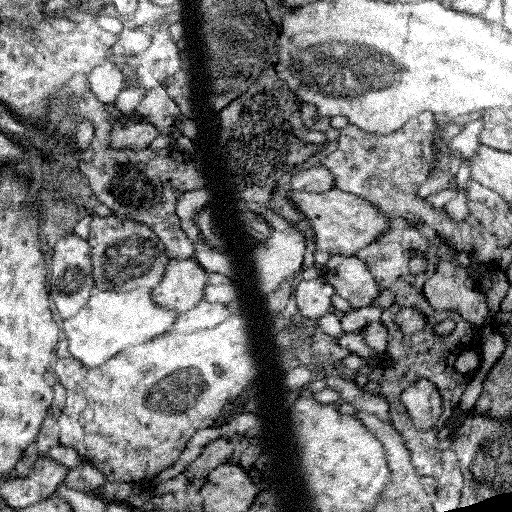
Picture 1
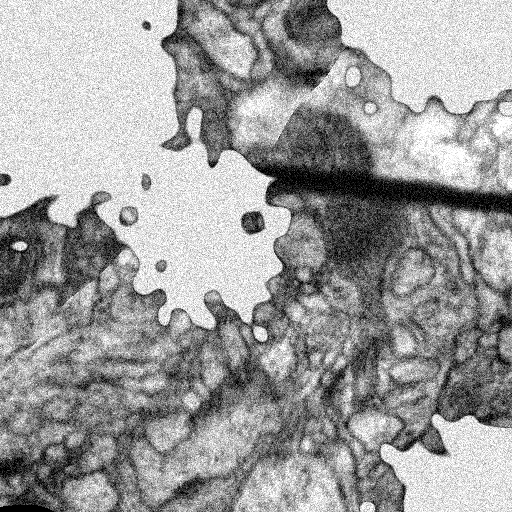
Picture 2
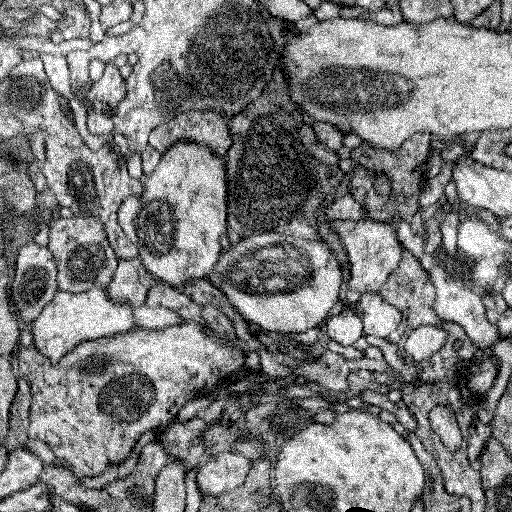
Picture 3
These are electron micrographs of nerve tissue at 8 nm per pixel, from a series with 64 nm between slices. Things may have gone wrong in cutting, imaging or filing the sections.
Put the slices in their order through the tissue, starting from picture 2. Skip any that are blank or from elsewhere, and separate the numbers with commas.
2, 1, 3

